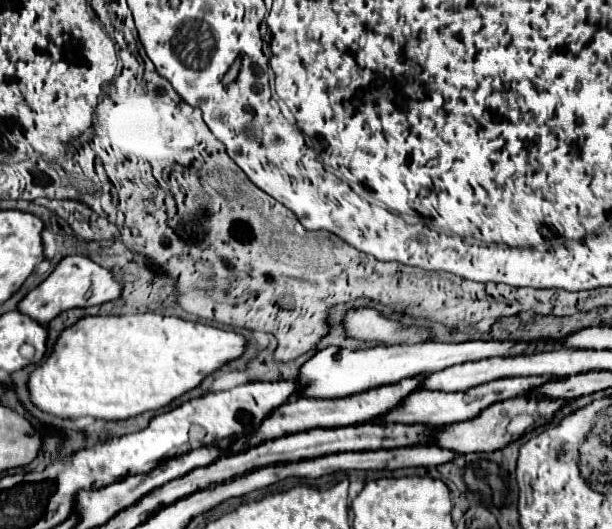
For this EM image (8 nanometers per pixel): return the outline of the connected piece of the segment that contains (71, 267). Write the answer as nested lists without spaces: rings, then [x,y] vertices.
[[[67,256],[63,258],[57,268],[51,272],[51,276],[33,288],[19,304],[19,310],[37,322],[51,322],[55,316],[69,308],[87,308],[87,306],[99,306],[111,300],[117,300],[121,296],[121,284],[113,278],[113,274],[93,262],[87,256]]]

